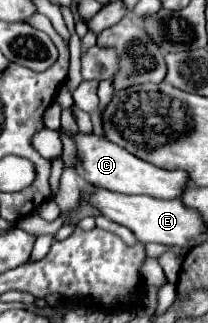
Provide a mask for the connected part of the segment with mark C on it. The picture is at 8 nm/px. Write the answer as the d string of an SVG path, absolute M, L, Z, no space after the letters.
M77 134L75 142L79 146L79 164L75 166L75 170L85 182L91 182L95 186L121 194L147 194L163 200L179 198L181 192L189 186L189 178L187 174L183 174L183 170L163 170L151 166L149 162L143 162L125 148L95 134Z

